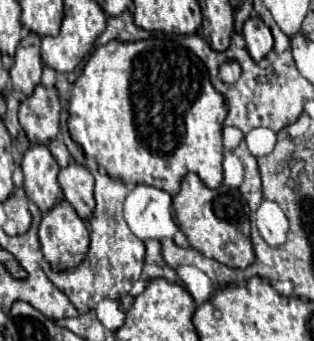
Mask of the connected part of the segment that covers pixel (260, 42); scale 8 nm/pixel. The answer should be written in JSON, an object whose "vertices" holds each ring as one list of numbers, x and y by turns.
{"vertices":[[250,18,244,24,244,40,246,40,246,50,250,52,254,62,266,58,274,46,270,28,260,18]]}

